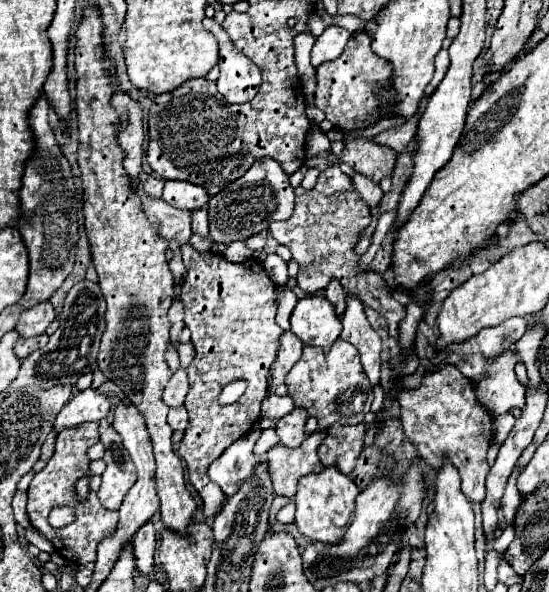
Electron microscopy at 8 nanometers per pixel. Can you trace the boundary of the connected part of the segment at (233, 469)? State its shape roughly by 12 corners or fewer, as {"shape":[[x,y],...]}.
{"shape":[[261,429],[231,443],[209,465],[209,479],[233,495],[261,461],[253,445]]}

